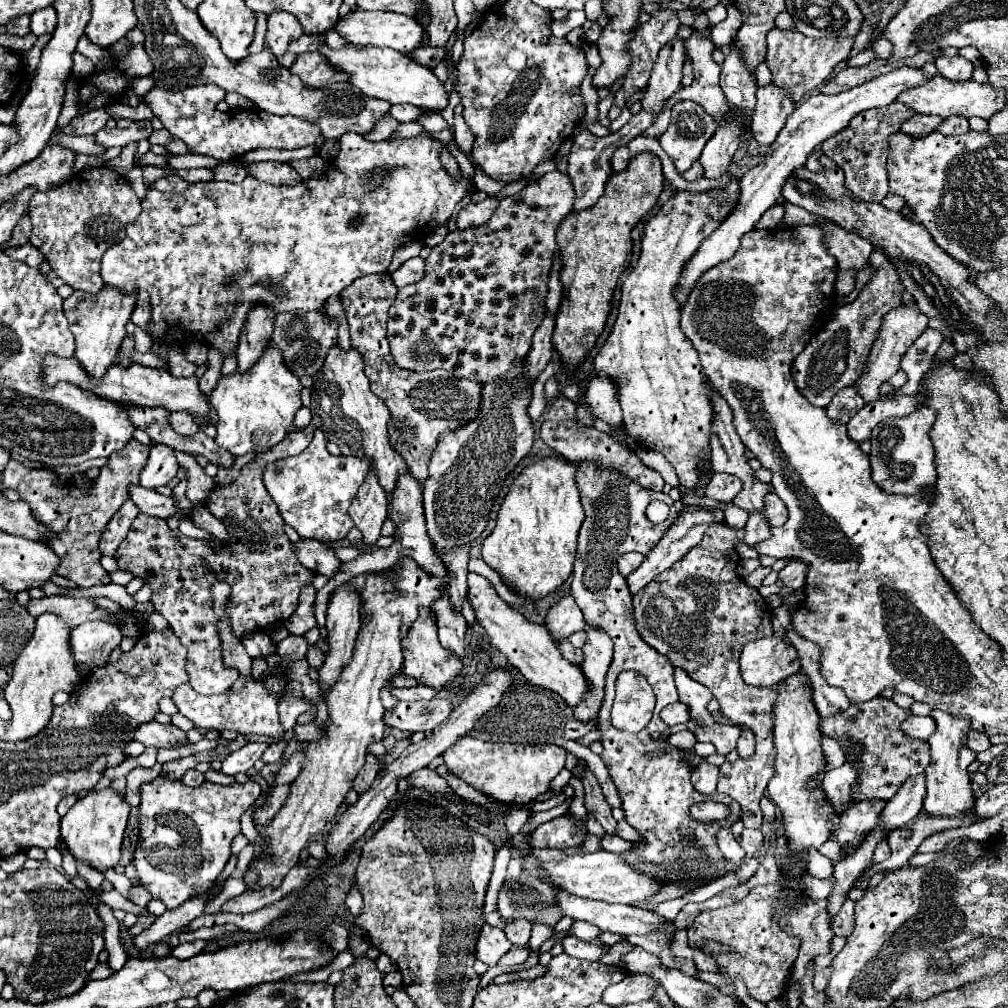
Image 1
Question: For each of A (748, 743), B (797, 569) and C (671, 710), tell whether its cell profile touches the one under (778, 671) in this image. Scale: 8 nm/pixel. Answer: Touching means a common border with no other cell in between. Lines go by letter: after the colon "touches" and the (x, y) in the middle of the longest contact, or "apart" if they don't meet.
A: apart
B: apart
C: apart

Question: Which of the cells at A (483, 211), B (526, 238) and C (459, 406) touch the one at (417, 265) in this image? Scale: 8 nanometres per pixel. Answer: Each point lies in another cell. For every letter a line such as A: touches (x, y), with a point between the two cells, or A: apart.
A: apart
B: touches (417, 280)
C: touches (392, 281)

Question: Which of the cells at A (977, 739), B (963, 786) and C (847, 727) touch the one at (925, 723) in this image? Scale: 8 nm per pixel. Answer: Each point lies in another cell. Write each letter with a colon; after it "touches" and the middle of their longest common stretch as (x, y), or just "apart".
A: apart
B: touches (935, 726)
C: touches (908, 733)

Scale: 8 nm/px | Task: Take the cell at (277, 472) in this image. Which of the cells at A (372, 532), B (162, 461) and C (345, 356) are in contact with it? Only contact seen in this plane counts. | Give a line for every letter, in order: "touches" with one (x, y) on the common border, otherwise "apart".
A: touches (355, 496)
B: apart
C: touches (358, 455)

